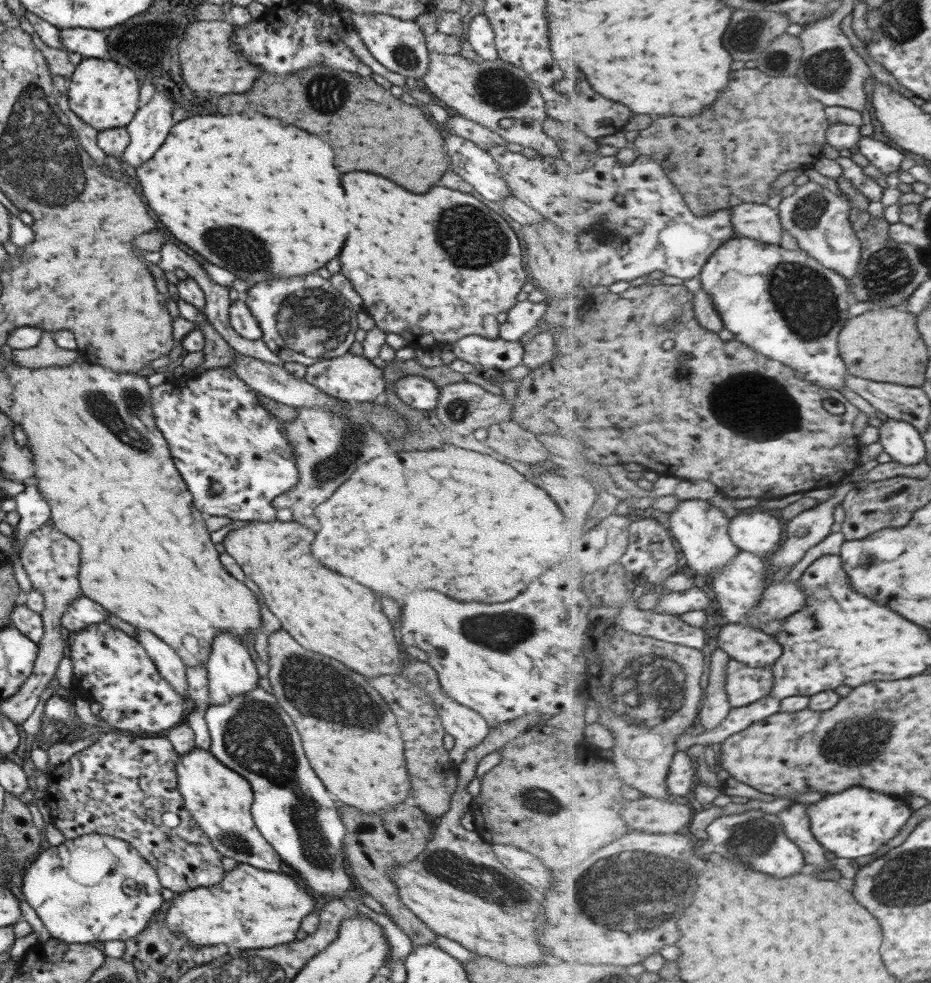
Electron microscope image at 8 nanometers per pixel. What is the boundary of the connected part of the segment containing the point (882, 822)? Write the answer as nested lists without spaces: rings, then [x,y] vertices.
[[[855,786],[841,794],[823,798],[817,804],[809,806],[809,818],[815,838],[833,854],[844,860],[871,856],[879,852],[889,840],[893,840],[910,821],[914,811],[908,803],[897,796],[879,793],[862,786]]]

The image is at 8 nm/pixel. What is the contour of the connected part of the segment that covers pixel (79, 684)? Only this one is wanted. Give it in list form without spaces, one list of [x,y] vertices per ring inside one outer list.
[[[106,621],[95,623],[75,632],[65,632],[66,656],[71,661],[73,680],[71,690],[76,697],[90,703],[99,704],[98,717],[105,726],[113,730],[127,732],[164,733],[180,722],[184,706],[182,696],[157,672],[153,661],[135,638],[127,636],[122,630],[113,628]]]

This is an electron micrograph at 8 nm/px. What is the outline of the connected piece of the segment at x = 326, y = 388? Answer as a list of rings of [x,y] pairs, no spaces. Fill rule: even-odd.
[[[348,352],[337,358],[325,358],[310,365],[307,364],[303,378],[321,393],[334,396],[344,402],[371,403],[377,398],[377,394],[381,394],[385,390],[381,369],[374,366],[369,359]]]

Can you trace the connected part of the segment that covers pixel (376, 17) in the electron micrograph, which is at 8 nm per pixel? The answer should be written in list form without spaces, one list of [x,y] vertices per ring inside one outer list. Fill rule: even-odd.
[[[350,13],[352,27],[359,33],[359,38],[369,54],[387,70],[418,81],[428,69],[428,51],[424,37],[417,23],[409,20],[399,20],[388,14],[357,14]]]

